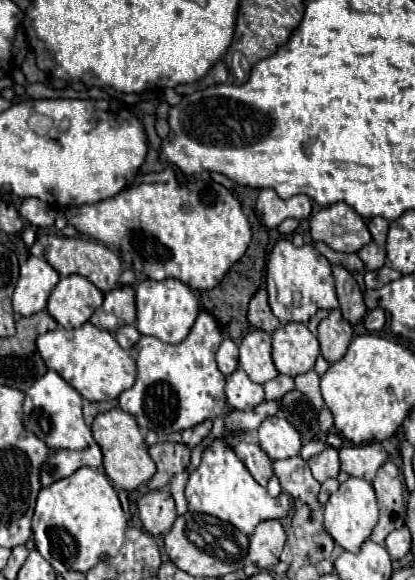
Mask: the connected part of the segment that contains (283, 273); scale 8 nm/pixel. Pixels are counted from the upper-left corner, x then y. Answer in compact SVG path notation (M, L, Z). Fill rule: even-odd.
M280 240L268 256L266 290L268 290L270 308L282 324L288 324L288 322L306 324L310 316L316 314L318 308L324 308L324 310L338 308L332 266L312 244L296 248L290 240Z

